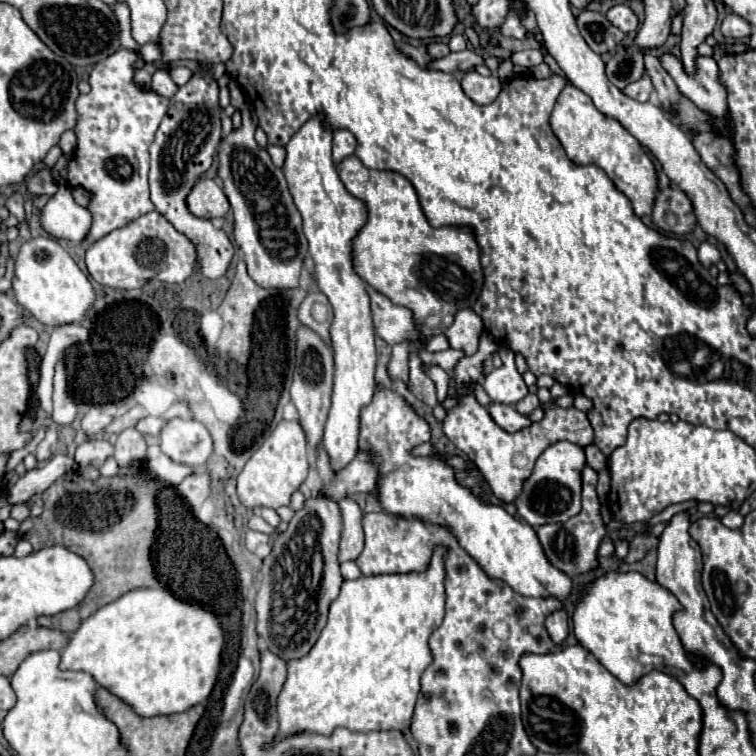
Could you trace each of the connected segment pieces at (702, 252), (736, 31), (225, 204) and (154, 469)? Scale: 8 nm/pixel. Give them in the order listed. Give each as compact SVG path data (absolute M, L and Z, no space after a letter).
M707 241L701 243L701 247L699 247L699 261L701 261L705 267L715 265L719 259L721 259L721 253L719 253L717 245L707 243Z
M727 15L721 23L721 33L725 39L745 39L751 35L751 25L739 15Z
M199 179L187 197L187 205L193 215L205 219L223 219L229 213L229 201L223 195L223 189L213 179Z
M155 443L147 447L145 463L147 463L147 469L153 473L155 479L159 479L159 481L163 481L163 483L169 483L169 485L177 485L177 483L181 483L187 475L193 473L191 467L181 465L181 463L173 463L173 461L161 451L161 447L155 445Z

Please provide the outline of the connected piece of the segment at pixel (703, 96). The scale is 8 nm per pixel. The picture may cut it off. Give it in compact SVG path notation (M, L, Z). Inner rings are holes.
M663 51L659 55L661 65L665 67L665 71L673 77L673 81L677 83L677 89L691 99L701 111L713 115L713 117L723 117L727 111L727 93L725 89L719 85L719 67L715 63L713 57L697 57L697 71L693 75L689 75L689 71L685 71L685 67L681 67L681 57Z

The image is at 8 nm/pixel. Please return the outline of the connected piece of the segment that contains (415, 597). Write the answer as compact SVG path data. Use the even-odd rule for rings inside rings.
M437 545L427 569L421 573L361 575L341 585L341 593L331 603L327 625L313 649L287 665L287 681L277 701L279 739L295 731L331 735L335 727L349 727L351 731L409 729L421 689L421 673L433 661L429 637L445 613L445 555L447 549Z

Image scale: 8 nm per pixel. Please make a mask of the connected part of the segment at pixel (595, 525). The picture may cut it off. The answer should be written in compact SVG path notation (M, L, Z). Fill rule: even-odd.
M585 467L582 474L582 509L579 515L575 515L573 519L569 519L563 527L563 523L551 523L551 525L541 525L537 527L537 535L539 541L545 549L547 559L561 571L565 571L567 575L583 575L589 573L593 569L599 567L599 559L597 559L597 551L599 551L599 543L603 541L607 529L601 521L599 515L599 499L595 493L595 485L597 485L597 473L591 467Z

